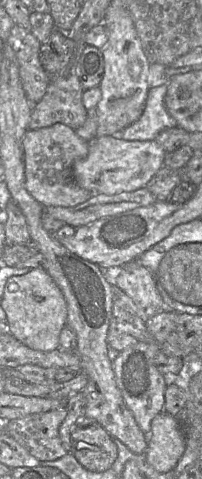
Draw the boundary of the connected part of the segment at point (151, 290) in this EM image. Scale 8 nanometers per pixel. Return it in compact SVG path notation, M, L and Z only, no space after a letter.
M136 261L123 267L111 267L105 271L104 277L132 299L143 320L147 321L167 309L151 272Z

